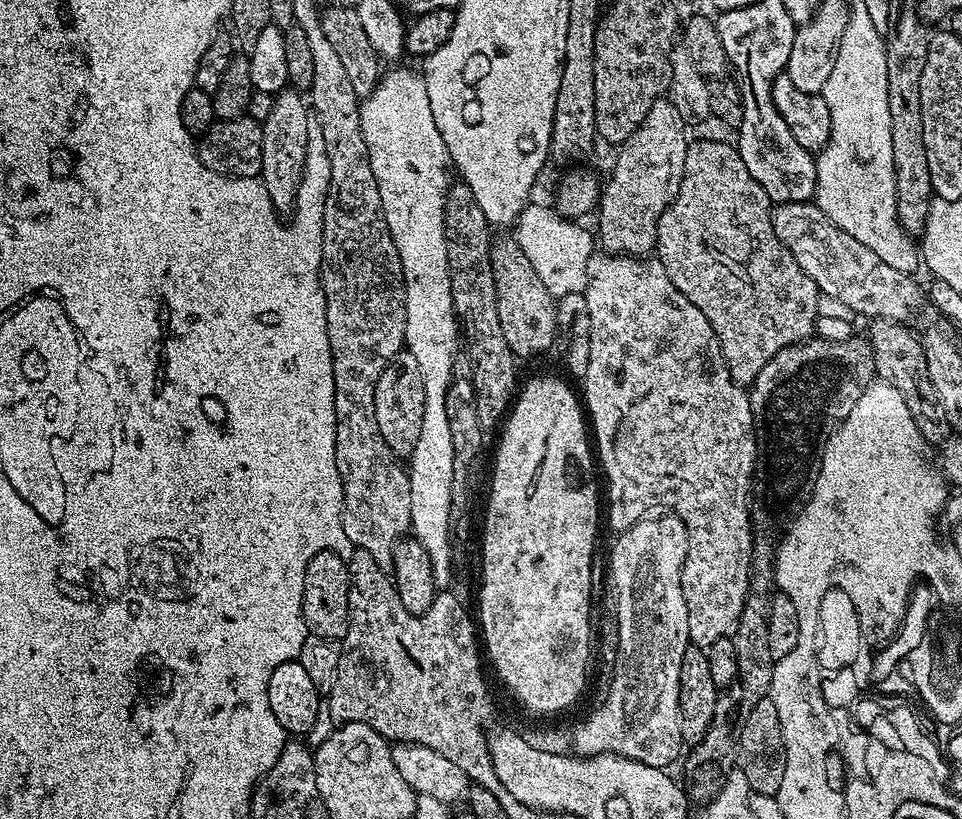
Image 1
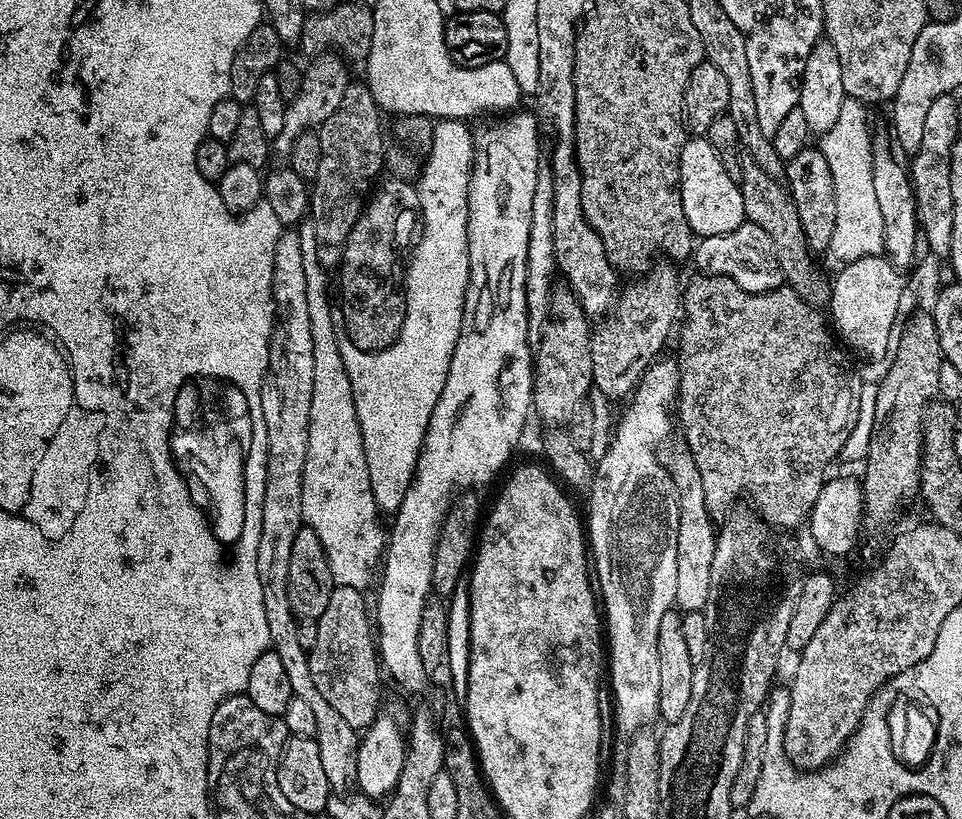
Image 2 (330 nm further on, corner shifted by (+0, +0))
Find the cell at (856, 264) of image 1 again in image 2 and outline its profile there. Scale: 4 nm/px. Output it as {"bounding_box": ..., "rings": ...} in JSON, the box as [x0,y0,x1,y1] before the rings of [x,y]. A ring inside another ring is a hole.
{"bounding_box":[694,222,785,292],"rings":[[[745,222],[732,233],[701,239],[694,248],[695,260],[701,273],[710,276],[729,276],[747,292],[771,292],[785,283],[774,242],[770,234],[766,234],[766,230],[757,224]]]}

